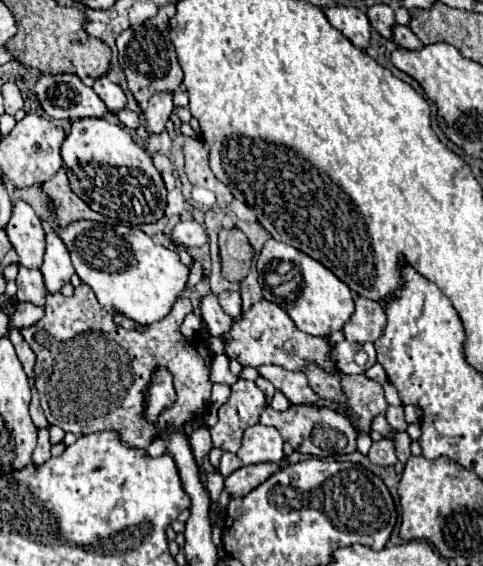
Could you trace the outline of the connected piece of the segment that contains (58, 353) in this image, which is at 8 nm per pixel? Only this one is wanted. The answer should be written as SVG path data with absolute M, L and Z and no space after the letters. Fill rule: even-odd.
M81 283L71 297L47 291L43 319L27 329L19 329L37 357L33 367L35 387L47 421L75 435L115 431L127 447L145 449L167 423L179 429L185 425L185 403L201 405L203 415L211 395L209 371L213 353L203 337L197 335L189 339L179 333L183 317L191 311L191 301L179 297L173 311L163 321L147 327L145 333L137 333L117 329L111 315L97 303L91 287L85 283ZM159 365L171 371L177 401L171 409L161 413L157 425L149 425L143 419L143 395L153 377L153 369Z

